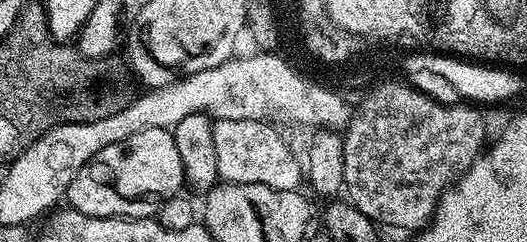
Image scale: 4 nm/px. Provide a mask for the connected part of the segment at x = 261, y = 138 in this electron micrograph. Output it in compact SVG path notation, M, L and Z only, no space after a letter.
M218 119L213 123L215 157L219 165L218 180L243 185L267 185L271 189L296 191L303 183L303 163L289 143L276 131L272 122L227 121Z

